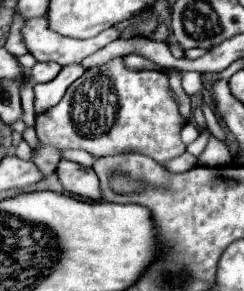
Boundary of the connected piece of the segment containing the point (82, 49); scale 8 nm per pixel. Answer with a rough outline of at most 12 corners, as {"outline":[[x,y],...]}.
{"outline":[[44,16],[22,28],[28,52],[40,62],[82,62],[118,36],[116,28],[88,40],[62,38]]}

